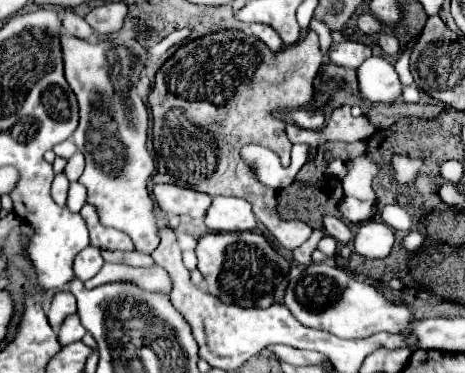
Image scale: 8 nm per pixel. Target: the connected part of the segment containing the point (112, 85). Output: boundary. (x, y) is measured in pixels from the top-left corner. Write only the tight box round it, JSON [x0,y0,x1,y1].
[60,35,158,253]

